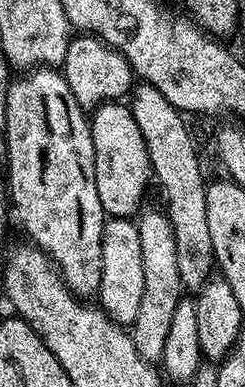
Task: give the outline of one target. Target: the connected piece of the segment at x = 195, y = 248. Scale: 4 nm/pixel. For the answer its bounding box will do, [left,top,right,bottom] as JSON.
[130,81,216,292]

